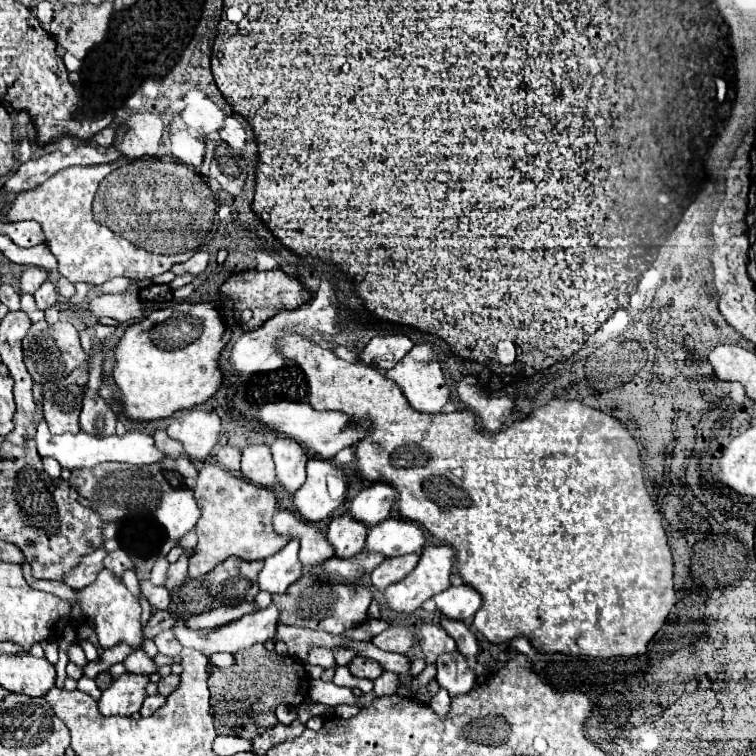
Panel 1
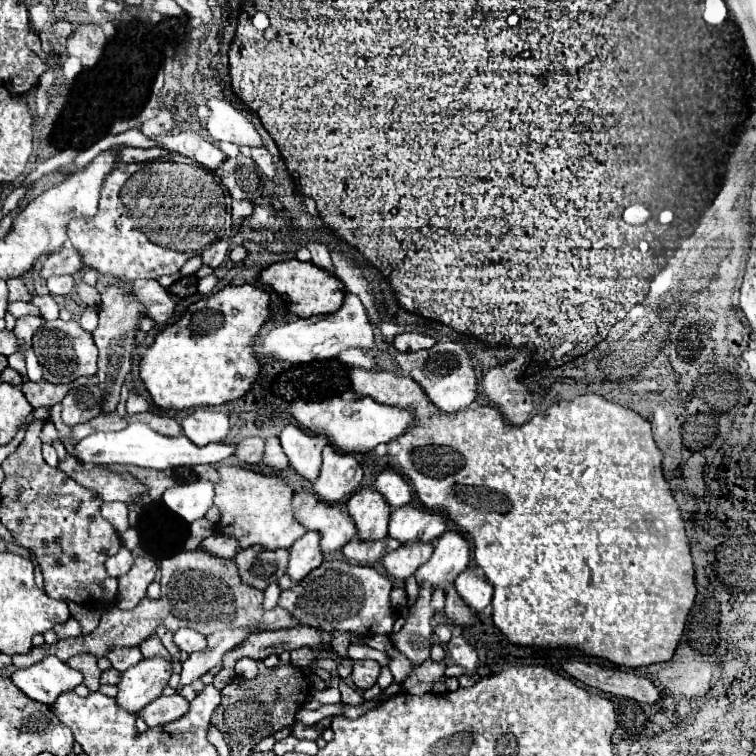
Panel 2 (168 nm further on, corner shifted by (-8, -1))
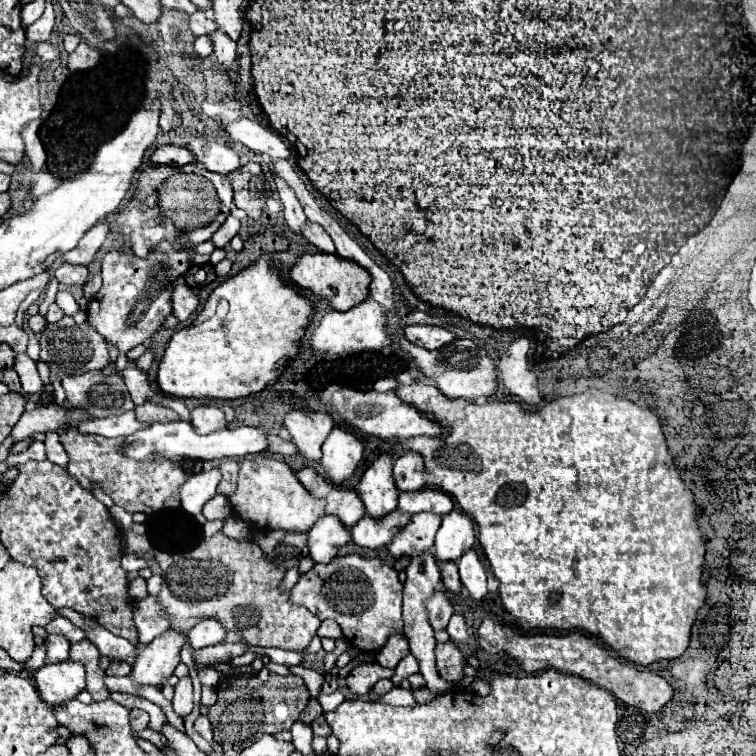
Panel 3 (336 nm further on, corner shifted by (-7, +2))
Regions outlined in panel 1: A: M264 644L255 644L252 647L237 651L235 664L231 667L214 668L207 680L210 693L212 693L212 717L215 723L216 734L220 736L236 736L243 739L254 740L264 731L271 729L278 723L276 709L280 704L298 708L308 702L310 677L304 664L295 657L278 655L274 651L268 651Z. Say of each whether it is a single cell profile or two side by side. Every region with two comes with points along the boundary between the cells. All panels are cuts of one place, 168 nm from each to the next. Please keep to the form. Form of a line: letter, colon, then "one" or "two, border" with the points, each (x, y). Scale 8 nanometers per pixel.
A: one

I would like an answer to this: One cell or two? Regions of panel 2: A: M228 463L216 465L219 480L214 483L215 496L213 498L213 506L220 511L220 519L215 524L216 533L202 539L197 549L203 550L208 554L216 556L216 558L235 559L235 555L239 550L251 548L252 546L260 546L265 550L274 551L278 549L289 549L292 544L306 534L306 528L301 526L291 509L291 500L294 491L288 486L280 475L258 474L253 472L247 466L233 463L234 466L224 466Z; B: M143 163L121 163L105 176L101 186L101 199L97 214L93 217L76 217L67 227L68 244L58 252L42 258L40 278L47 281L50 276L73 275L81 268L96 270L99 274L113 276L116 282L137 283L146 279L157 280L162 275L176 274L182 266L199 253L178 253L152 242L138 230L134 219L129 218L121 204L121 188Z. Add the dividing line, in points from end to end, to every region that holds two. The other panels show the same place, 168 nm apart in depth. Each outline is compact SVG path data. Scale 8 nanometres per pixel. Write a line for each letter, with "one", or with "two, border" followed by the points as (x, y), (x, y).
A: two, border (216, 532), (229, 534), (237, 542), (238, 550)
B: two, border (67, 245), (77, 253), (83, 266)

